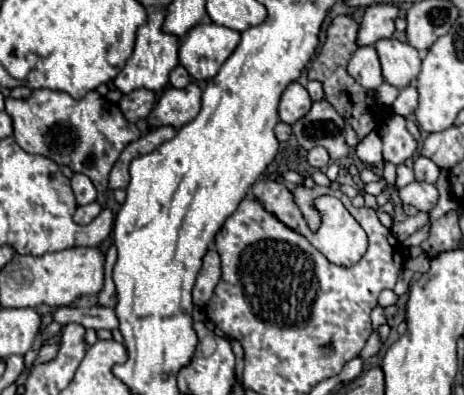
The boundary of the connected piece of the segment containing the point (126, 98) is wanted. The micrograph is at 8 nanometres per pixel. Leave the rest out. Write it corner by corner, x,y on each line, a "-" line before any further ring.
138,88
130,94
124,94
122,100
120,100
120,110
124,112
124,116
132,122
140,120
140,118
146,118
148,112
152,112
156,104
156,94
152,90
146,90
146,88

